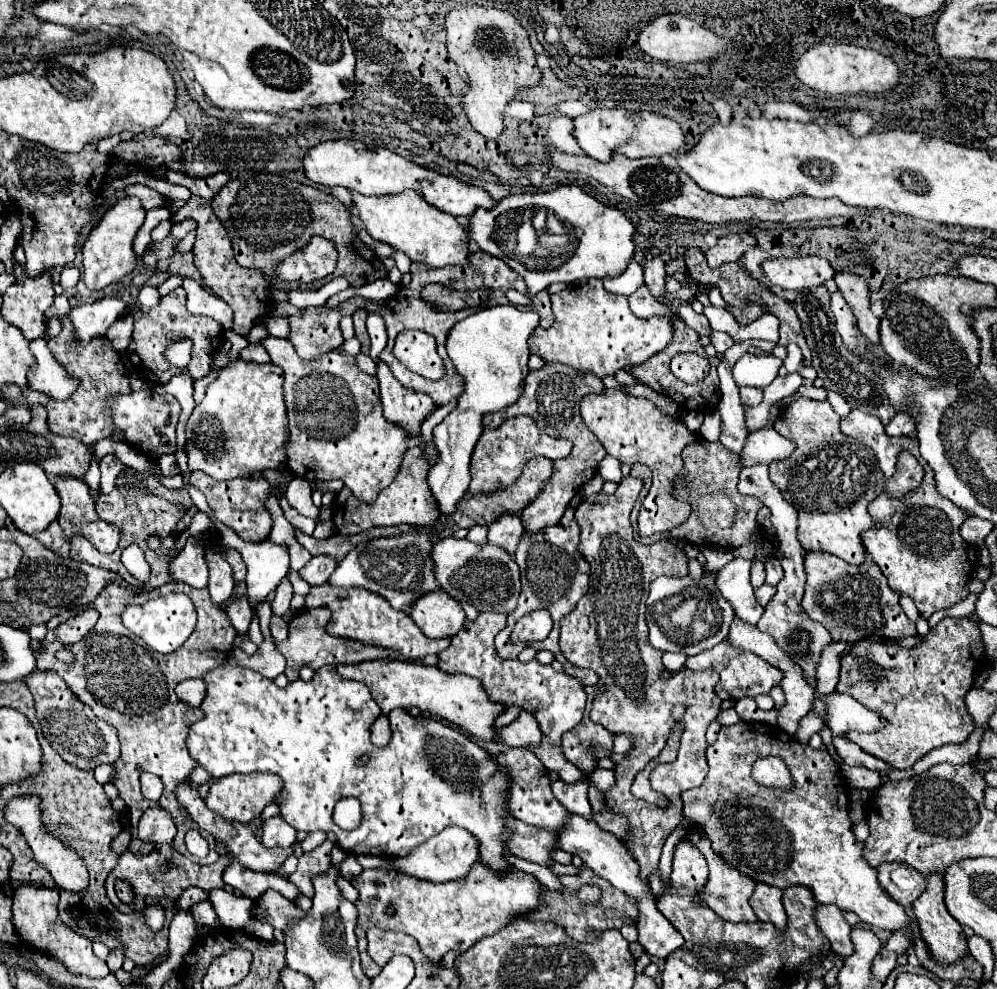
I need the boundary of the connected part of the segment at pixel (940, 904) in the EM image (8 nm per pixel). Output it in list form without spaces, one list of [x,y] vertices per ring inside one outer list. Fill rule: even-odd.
[[[942,873],[926,875],[926,889],[912,903],[912,913],[920,925],[922,939],[926,939],[928,949],[938,963],[944,963],[944,965],[954,963],[956,959],[966,955],[968,947],[966,947],[966,935],[962,931],[962,925],[948,913],[948,909],[944,905],[944,877],[942,877]]]

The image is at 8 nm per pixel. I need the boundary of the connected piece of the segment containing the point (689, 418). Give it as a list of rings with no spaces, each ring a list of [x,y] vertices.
[[[686,411],[686,413],[680,415],[680,419],[684,419],[684,423],[688,423],[688,429],[698,431],[702,421],[704,421],[704,413],[700,413],[700,411]]]

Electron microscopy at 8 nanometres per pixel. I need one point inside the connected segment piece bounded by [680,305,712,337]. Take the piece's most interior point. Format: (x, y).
(699, 323)

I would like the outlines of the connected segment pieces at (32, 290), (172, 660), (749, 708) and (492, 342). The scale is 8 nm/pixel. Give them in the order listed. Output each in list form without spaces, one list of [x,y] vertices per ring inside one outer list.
[[[18,263],[14,265],[14,273],[18,281],[4,293],[2,315],[8,323],[16,323],[28,341],[36,337],[46,339],[44,311],[54,303],[56,295],[52,289],[52,277],[44,273],[36,279],[28,279]]]
[[[110,583],[92,601],[92,607],[100,613],[96,627],[82,641],[68,647],[76,655],[76,663],[66,665],[60,659],[56,659],[56,653],[60,649],[64,649],[64,645],[54,635],[54,629],[58,627],[60,621],[50,619],[46,623],[48,635],[42,641],[44,653],[36,655],[36,665],[38,665],[38,669],[56,671],[66,681],[66,685],[80,697],[82,703],[86,703],[100,719],[104,719],[106,723],[110,723],[118,729],[118,739],[122,743],[122,755],[114,763],[116,775],[112,779],[112,785],[116,785],[118,797],[122,797],[128,807],[130,829],[132,829],[130,851],[136,855],[146,855],[152,851],[150,843],[142,843],[138,839],[140,815],[148,807],[154,807],[154,803],[144,799],[140,793],[138,773],[148,771],[148,773],[158,775],[164,783],[164,793],[162,793],[158,805],[164,807],[166,811],[170,811],[170,815],[178,827],[178,833],[174,837],[174,849],[180,851],[182,855],[190,855],[184,845],[184,835],[190,829],[192,819],[190,819],[188,811],[178,803],[176,787],[180,783],[186,783],[192,769],[198,765],[188,753],[186,737],[188,737],[190,725],[194,725],[196,721],[202,719],[202,711],[192,709],[186,703],[182,703],[176,697],[174,689],[178,683],[200,677],[200,675],[204,675],[204,671],[210,671],[210,669],[218,667],[222,661],[226,661],[228,651],[234,643],[236,631],[232,629],[224,611],[210,603],[206,589],[192,589],[186,585],[186,595],[192,599],[196,613],[198,613],[198,625],[192,631],[192,635],[186,639],[184,647],[180,647],[168,655],[156,653],[142,639],[136,639],[122,625],[122,619],[120,619],[124,607],[144,603],[146,599],[156,597],[156,595],[160,595],[160,593],[152,591],[148,595],[136,595],[132,591],[124,591],[118,583]]]
[[[752,697],[738,699],[734,709],[736,709],[736,713],[740,715],[742,721],[748,721],[748,723],[768,723],[768,725],[776,725],[778,711],[774,711],[774,709],[772,709],[772,711],[762,711],[762,709],[758,709]]]
[[[496,305],[482,309],[452,327],[446,339],[446,349],[464,377],[466,391],[458,399],[458,407],[450,411],[440,425],[434,427],[434,445],[438,461],[428,471],[428,485],[440,505],[442,515],[450,515],[456,503],[464,497],[470,485],[470,457],[476,441],[482,435],[482,415],[486,411],[500,411],[518,401],[524,379],[528,375],[528,337],[538,327],[540,315],[536,311],[520,311],[514,305]]]

